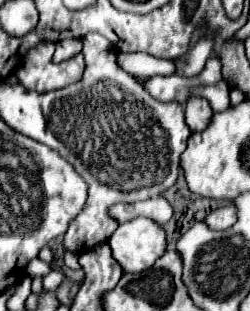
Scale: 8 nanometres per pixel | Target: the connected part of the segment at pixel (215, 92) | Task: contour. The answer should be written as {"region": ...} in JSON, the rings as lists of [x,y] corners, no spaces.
{"region":[[[218,81],[214,85],[202,85],[202,87],[192,87],[188,97],[194,97],[194,95],[200,95],[204,99],[210,101],[212,109],[216,113],[220,111],[226,111],[230,107],[230,99],[228,99],[228,83],[226,81]]]}

